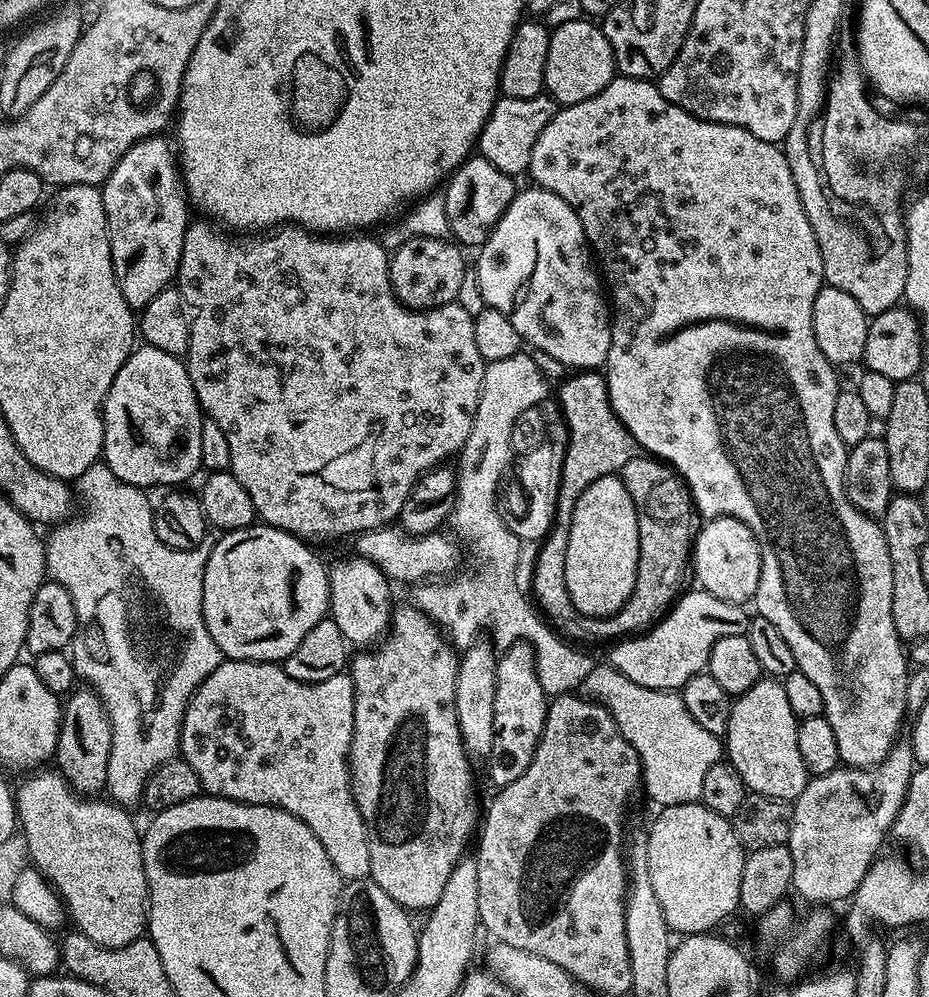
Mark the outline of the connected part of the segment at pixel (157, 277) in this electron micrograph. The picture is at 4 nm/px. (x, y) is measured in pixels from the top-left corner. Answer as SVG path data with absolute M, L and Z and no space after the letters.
M163 135L147 136L145 140L140 140L134 146L130 146L130 150L126 150L122 154L122 158L118 162L118 166L114 166L114 170L104 180L102 185L102 202L106 210L106 222L108 223L108 237L110 238L110 254L112 255L112 265L114 266L114 274L118 282L118 290L122 290L122 298L126 298L126 302L133 310L142 310L149 302L154 299L154 294L158 294L163 288L169 287L176 279L176 271L180 265L182 258L182 242L184 235L190 223L190 204L186 199L183 183L180 179L180 165L178 163L178 153L171 139L163 140Z

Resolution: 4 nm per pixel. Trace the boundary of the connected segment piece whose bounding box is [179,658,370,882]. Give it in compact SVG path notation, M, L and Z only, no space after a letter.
M221 659L220 664L214 671L200 683L198 690L188 700L184 711L184 717L180 723L180 751L179 755L198 774L200 787L209 796L221 796L227 800L237 800L243 804L261 804L271 808L281 808L294 818L298 818L322 842L322 850L326 850L326 858L334 862L334 870L338 870L341 881L363 880L370 870L370 846L366 826L362 822L362 814L354 802L352 793L352 777L348 775L348 751L354 734L354 686L351 675L341 674L334 678L326 678L326 682L298 682L286 674L283 667L276 662L263 660L229 660Z

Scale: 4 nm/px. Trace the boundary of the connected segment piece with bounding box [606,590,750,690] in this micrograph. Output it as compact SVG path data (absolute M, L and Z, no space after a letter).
M703 590L695 591L685 591L664 619L643 634L632 634L613 643L606 656L607 663L626 674L630 682L638 682L638 686L665 690L679 690L694 674L705 671L714 642L718 642L718 638L745 635L750 616L744 613L744 604L714 598L714 594Z

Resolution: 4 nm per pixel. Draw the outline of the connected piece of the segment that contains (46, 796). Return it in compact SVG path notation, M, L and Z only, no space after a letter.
M32 770L27 773L28 776L19 785L14 788L16 797L16 819L18 821L19 831L24 832L24 844L28 847L28 856L31 867L38 869L44 877L48 879L52 889L59 896L64 904L64 911L69 921L73 920L75 931L86 934L90 942L94 942L103 948L121 948L130 942L141 939L145 935L148 926L148 883L146 882L146 870L144 869L144 859L142 858L142 832L136 824L127 816L125 809L121 805L108 798L89 798L81 794L75 788L68 785L66 777L60 775L59 771L44 772L45 770Z

